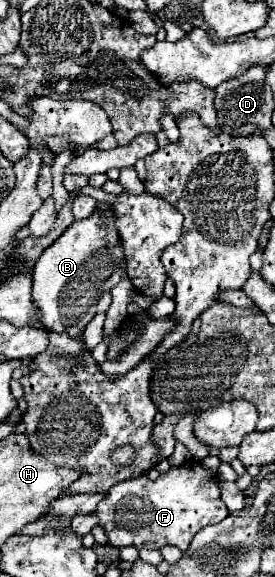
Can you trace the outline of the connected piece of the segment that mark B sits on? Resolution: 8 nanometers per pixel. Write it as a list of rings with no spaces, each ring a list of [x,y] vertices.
[[[99,204],[105,208],[107,218],[111,222],[107,222],[107,228],[99,226],[99,210],[93,212],[93,218],[87,218],[85,222],[75,220],[61,238],[57,238],[35,262],[33,266],[33,304],[37,306],[39,314],[39,322],[41,328],[47,332],[65,332],[69,334],[69,338],[81,338],[85,326],[93,320],[95,312],[97,312],[97,302],[101,298],[103,292],[111,290],[119,280],[121,280],[121,262],[123,262],[123,248],[121,248],[121,240],[119,234],[115,230],[115,214],[113,208],[109,204]]]

